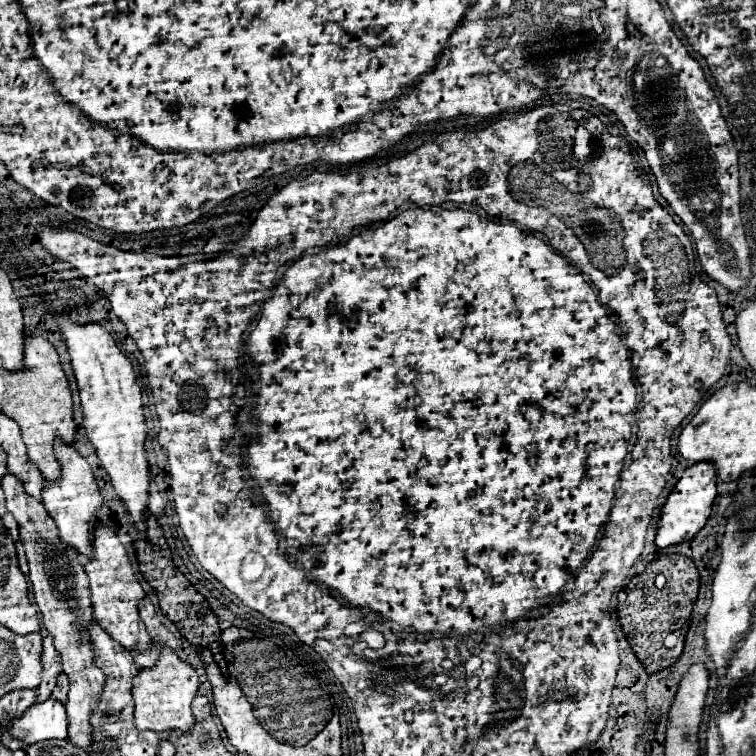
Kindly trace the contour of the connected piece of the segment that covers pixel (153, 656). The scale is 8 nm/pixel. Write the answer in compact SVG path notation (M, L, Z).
M152 648L152 650L143 653L132 651L134 662L138 664L140 668L152 668L152 666L156 664L156 660L158 660L158 654L160 654L158 648Z

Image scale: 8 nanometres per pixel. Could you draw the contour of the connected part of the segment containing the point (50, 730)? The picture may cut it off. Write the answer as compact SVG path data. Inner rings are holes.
M48 698L44 702L34 702L22 716L12 720L10 734L24 744L36 744L50 738L66 738L68 720L64 704Z

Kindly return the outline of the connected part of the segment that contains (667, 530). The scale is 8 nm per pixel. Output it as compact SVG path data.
M702 460L684 470L682 478L678 480L678 484L670 492L666 504L662 506L662 518L660 518L660 526L656 532L658 548L666 548L672 544L690 540L702 530L702 526L706 524L706 520L712 512L712 504L716 498L716 484L718 484L718 474L716 474L716 468L712 462Z

